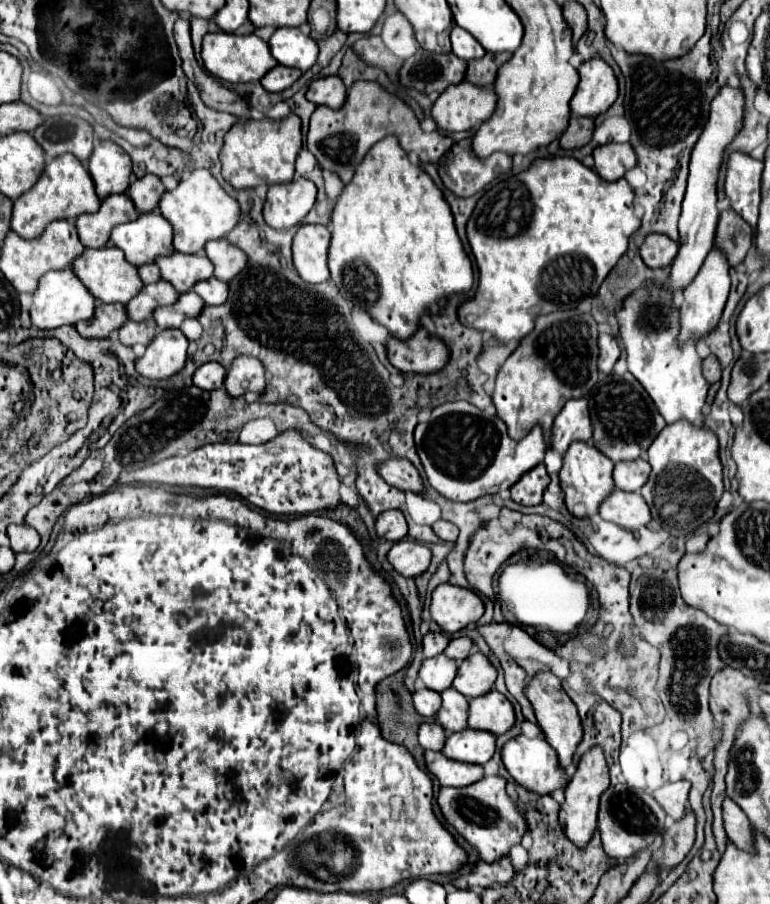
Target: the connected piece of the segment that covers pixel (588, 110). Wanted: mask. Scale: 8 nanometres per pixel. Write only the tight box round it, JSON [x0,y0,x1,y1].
[570,59,618,115]

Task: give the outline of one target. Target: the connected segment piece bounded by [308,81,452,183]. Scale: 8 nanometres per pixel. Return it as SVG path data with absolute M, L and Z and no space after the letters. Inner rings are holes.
M354 81L354 87L350 87L346 103L340 109L330 109L326 105L316 107L308 129L308 149L316 155L322 169L334 171L342 183L350 183L356 165L364 159L368 149L386 135L396 135L400 139L400 145L408 153L416 151L424 163L438 163L438 159L452 147L450 137L438 131L422 131L414 111L402 99L388 93L378 81Z

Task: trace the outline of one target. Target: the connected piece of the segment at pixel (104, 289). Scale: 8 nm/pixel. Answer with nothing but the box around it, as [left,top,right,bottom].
[74,247,144,305]

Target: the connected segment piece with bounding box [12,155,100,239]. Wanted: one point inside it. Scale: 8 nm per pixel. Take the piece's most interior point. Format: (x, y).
(65, 191)

